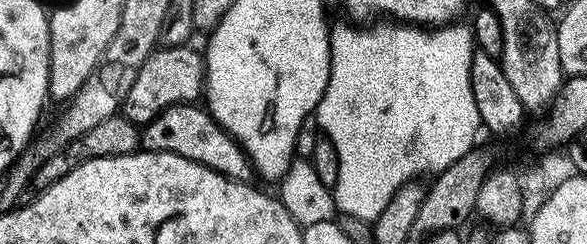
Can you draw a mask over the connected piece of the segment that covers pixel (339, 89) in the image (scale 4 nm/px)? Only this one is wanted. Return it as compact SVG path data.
M382 20L377 24L366 24L359 28L354 24L333 27L330 30L330 82L326 85L324 96L320 100L316 117L321 133L330 137L330 142L334 145L334 154L338 157L336 169L339 178L332 188L334 201L337 209L344 214L360 216L367 220L373 220L384 212L388 200L400 187L418 180L421 174L437 176L444 168L456 164L460 156L464 156L469 150L475 149L478 138L478 130L482 126L480 112L476 112L476 100L472 100L472 80L470 79L470 69L472 68L472 56L476 49L474 32L469 25L458 26L459 24L447 24L437 28L423 28L413 24L399 24L394 20Z

